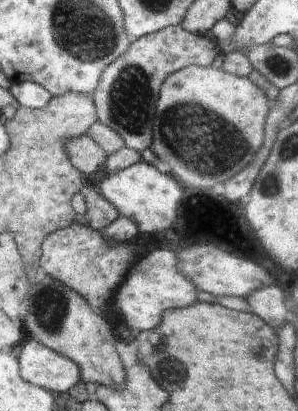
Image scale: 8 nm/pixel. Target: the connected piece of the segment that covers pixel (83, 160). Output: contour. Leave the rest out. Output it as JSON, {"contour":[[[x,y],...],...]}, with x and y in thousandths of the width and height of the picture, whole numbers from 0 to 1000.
{"contour":[[[295,326],[242,338],[221,360],[238,394],[289,423],[322,421],[356,406],[359,370]]]}

